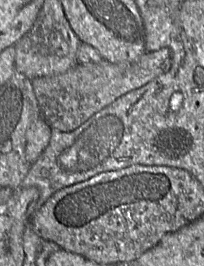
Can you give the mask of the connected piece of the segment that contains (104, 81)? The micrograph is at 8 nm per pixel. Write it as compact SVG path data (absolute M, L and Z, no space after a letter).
M162 48L145 52L131 63L111 63L103 59L99 63L78 63L63 74L33 79L32 87L41 115L51 129L71 132L117 98L165 74L171 68L171 64L170 49Z

